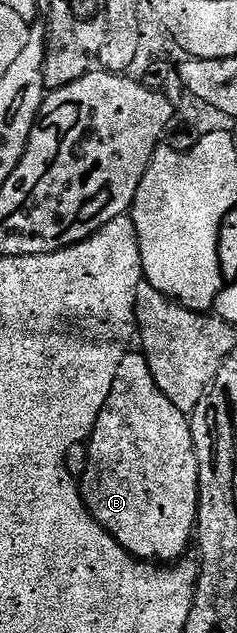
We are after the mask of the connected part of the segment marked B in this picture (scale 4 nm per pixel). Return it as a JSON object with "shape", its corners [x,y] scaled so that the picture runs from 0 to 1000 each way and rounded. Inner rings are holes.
{"shape":[[[549,556],[519,575],[502,575],[468,626],[451,626],[451,638],[435,638],[435,651],[418,651],[418,664],[367,700],[376,725],[333,766],[342,788],[392,820],[565,882],[658,885],[679,891],[743,889],[776,877],[764,874],[806,863],[831,828],[831,716],[802,662],[738,645],[671,607],[654,607],[608,558]]]}

